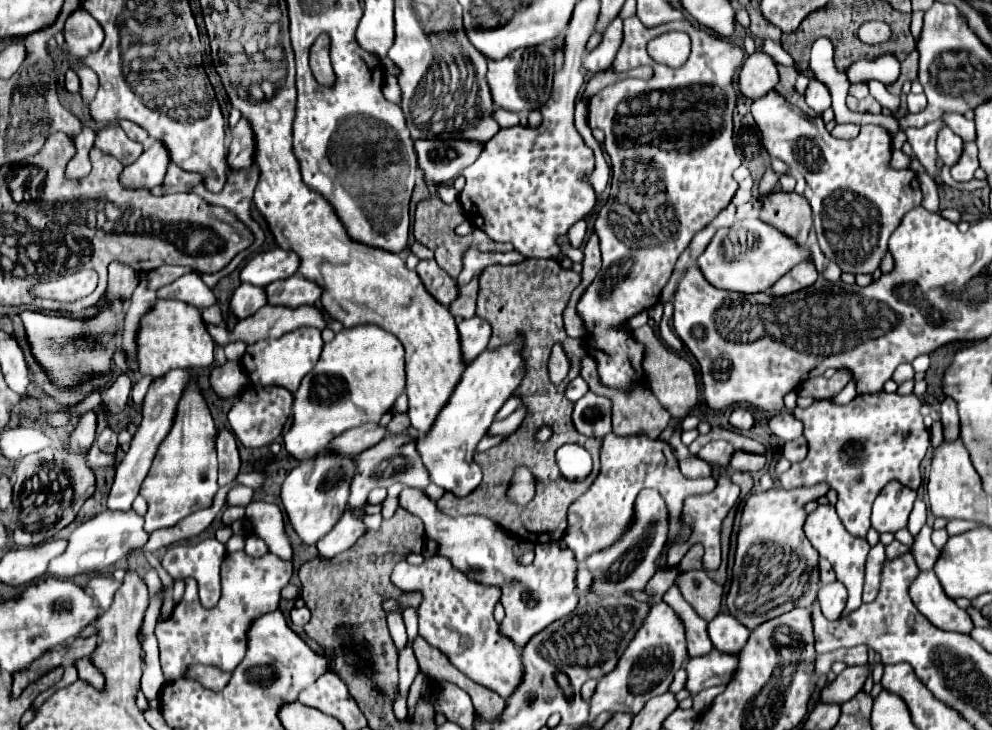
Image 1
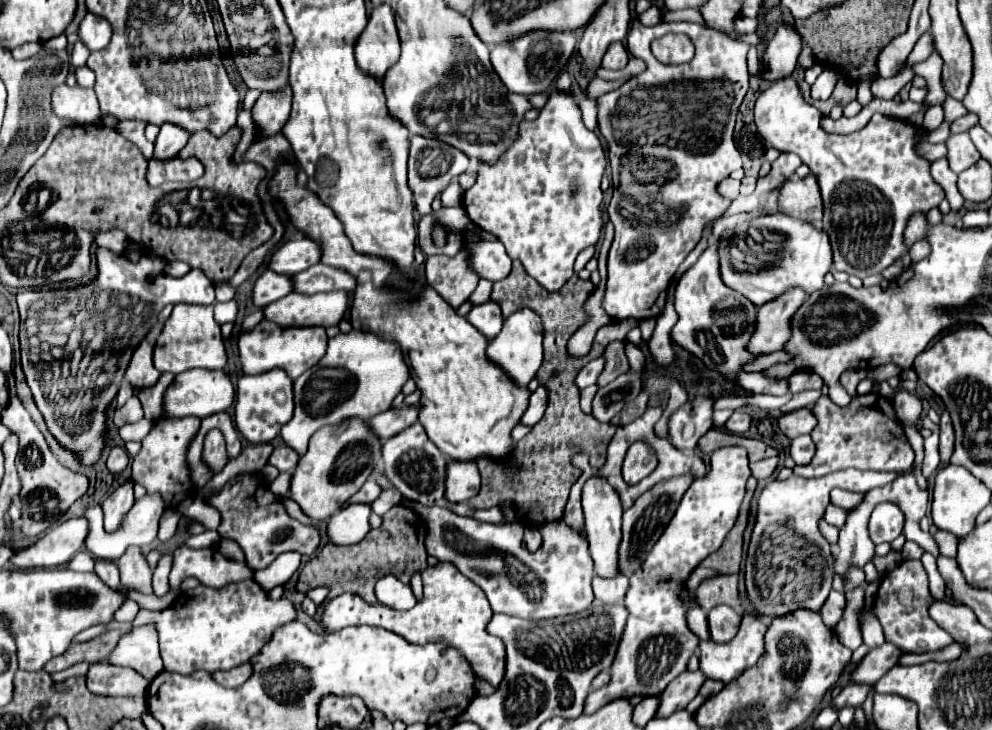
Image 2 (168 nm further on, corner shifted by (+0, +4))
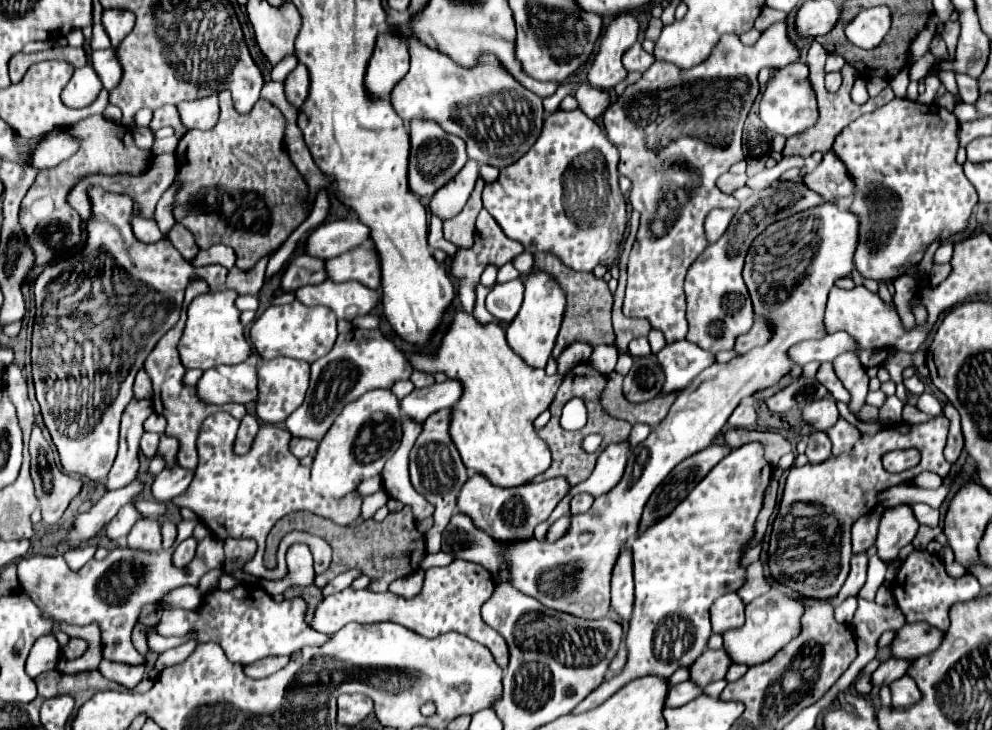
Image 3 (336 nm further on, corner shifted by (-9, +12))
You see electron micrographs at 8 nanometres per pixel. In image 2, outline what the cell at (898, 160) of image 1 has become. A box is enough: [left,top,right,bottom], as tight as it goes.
[916,141,946,161]

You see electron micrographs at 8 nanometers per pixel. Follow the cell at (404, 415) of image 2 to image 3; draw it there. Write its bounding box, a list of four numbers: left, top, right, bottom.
[401,379,463,423]

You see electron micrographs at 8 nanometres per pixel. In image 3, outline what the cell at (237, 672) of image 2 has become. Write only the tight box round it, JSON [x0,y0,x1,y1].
[245,657,289,679]

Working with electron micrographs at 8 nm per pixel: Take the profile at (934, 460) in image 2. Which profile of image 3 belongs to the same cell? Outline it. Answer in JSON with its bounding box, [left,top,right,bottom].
[911,473,943,489]

